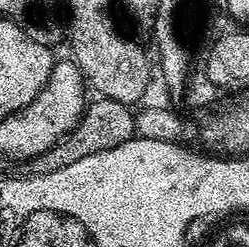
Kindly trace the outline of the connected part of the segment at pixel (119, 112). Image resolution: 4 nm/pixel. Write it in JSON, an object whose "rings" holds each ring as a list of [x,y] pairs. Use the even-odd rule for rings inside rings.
{"rings":[[[97,97],[85,107],[80,120],[70,132],[62,137],[54,147],[47,148],[42,154],[32,156],[31,159],[17,165],[17,175],[22,178],[41,176],[54,173],[55,170],[70,166],[87,155],[101,153],[102,150],[113,149],[122,142],[133,139],[135,135],[135,115],[129,105],[115,102],[114,99]]]}

